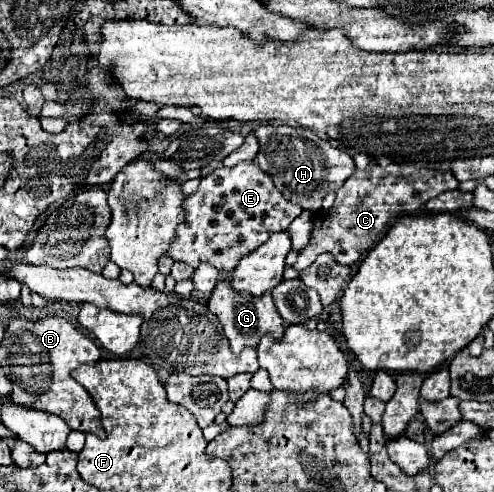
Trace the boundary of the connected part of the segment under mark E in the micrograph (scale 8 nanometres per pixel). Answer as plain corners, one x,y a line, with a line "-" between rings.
242,161
232,169
220,167
202,177
198,191
184,201
184,209
188,213
186,221
178,225
168,255
190,267
198,267
198,263
206,261
226,273
230,273
244,255
266,243
272,233
288,229
302,213
300,205
284,199
270,175
266,175
256,161

